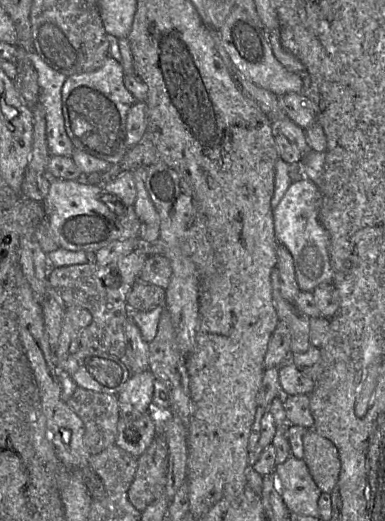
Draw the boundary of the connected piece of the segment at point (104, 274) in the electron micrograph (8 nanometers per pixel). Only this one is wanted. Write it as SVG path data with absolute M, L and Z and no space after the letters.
M137 247L123 258L105 266L97 263L85 263L50 268L49 287L59 295L65 309L81 307L87 309L92 315L91 323L80 334L80 346L124 359L126 351L125 323L130 313L127 295L139 279L147 257L146 253Z

